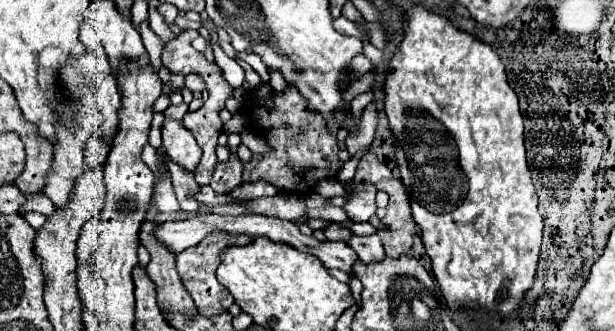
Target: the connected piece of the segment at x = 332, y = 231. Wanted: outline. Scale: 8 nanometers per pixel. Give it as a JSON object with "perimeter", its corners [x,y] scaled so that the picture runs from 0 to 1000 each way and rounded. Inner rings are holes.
{"perimeter":[[[548,674],[535,680],[535,686],[532,686],[525,704],[528,704],[528,716],[532,716],[532,722],[538,722],[538,728],[541,728],[541,722],[548,722],[548,728],[558,728],[558,722],[564,722],[567,710],[574,710],[567,692],[558,692],[558,686],[551,686]]]}

